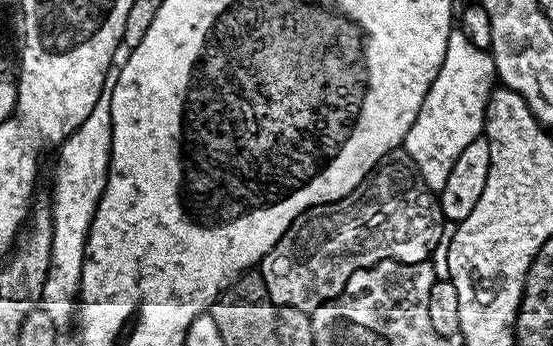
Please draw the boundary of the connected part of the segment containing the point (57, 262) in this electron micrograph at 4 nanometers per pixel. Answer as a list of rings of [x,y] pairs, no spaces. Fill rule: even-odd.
[[[102,98],[90,118],[86,118],[86,122],[82,122],[82,126],[78,126],[78,130],[74,130],[74,134],[70,134],[70,138],[66,138],[55,153],[56,173],[52,176],[52,192],[50,191],[54,238],[50,250],[50,270],[46,274],[46,286],[42,286],[38,304],[46,310],[57,330],[64,330],[67,324],[69,327],[76,315],[85,238],[108,181],[111,153],[110,102],[107,98]]]

